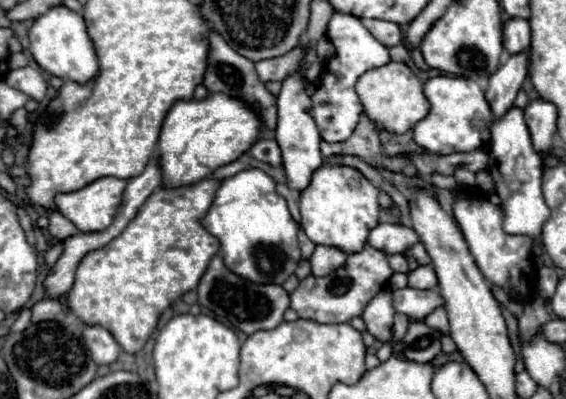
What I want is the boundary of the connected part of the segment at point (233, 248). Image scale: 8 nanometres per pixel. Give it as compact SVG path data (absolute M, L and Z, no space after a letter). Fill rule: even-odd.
M246 169L230 179L224 179L202 223L214 237L218 237L226 267L254 283L282 285L294 273L300 261L296 237L298 223L292 219L284 197L276 193L274 181L260 169ZM260 249L270 259L270 271L258 265Z

